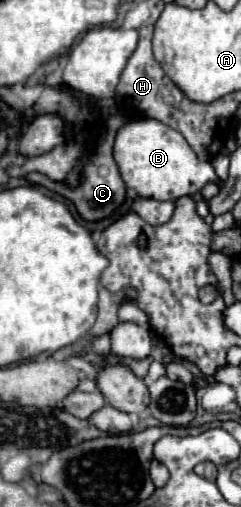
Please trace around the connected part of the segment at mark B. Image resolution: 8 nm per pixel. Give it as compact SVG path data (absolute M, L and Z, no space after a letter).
M150 118L126 122L118 130L114 160L126 186L136 190L142 198L178 200L182 196L198 196L206 182L218 182L222 186L222 180L216 176L210 162L200 162L178 130Z

